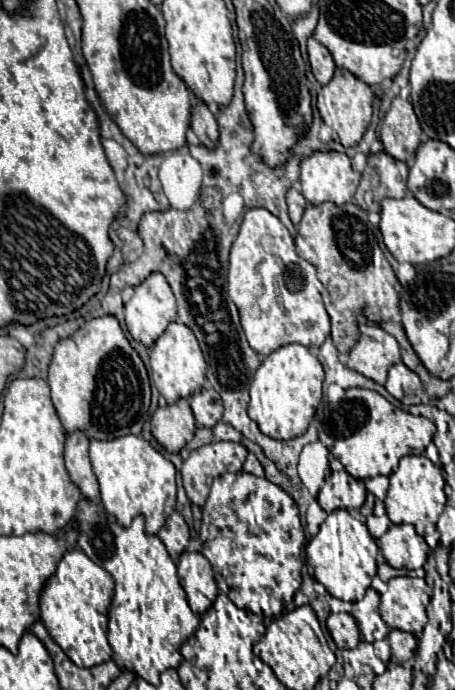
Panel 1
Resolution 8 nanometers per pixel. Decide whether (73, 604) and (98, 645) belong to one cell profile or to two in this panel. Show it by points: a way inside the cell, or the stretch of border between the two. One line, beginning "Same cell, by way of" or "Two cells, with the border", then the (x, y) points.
Same cell, by way of (82, 605), (94, 620)

